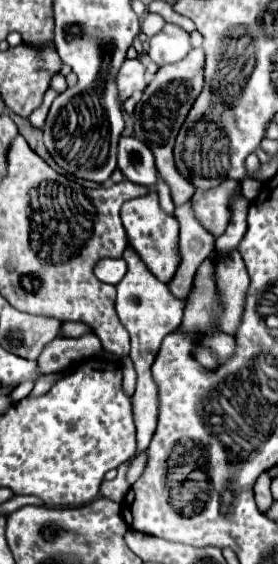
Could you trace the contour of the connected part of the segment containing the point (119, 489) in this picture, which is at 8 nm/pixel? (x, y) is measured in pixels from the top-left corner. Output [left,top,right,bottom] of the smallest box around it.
[99,459,131,503]

